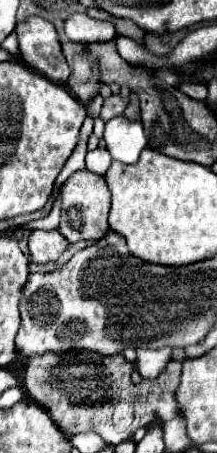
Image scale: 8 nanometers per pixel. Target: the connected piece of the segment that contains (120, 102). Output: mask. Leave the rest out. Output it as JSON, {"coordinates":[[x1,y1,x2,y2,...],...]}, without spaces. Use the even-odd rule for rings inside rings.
{"coordinates":[[111,95,109,99,103,101,103,107,101,107,101,115,99,117,107,123,109,119,113,119,117,115,123,115,125,105,127,105,127,99,121,99,119,95]]}

